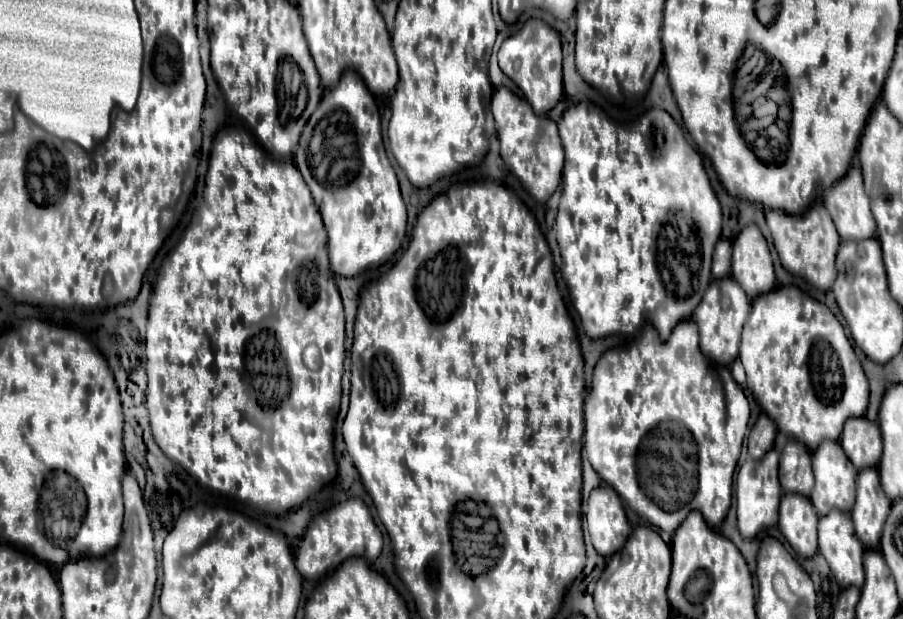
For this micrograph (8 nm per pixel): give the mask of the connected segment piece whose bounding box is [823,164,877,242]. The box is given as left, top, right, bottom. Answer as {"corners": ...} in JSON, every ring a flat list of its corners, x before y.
{"corners":[[859,164,851,166,851,170,837,182,825,190,825,208,829,210,835,228,841,240,865,240,875,236,875,222,869,210,869,198,863,190,863,178]]}

